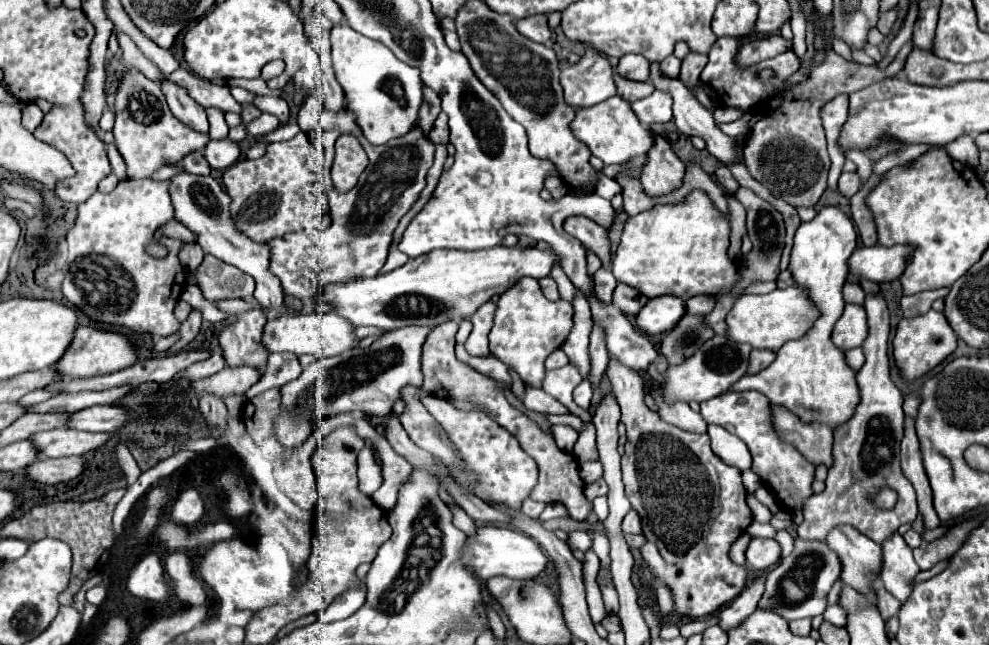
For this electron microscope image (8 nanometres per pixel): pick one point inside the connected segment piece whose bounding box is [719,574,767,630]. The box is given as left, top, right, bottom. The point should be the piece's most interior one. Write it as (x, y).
(745, 604)

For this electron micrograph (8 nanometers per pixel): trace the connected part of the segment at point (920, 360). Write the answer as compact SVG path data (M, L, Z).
M929 310L915 318L903 318L897 324L897 334L893 340L893 356L895 356L897 366L901 368L903 378L907 380L915 380L921 374L929 372L931 368L941 364L947 356L951 356L955 348L957 348L957 336L947 324L947 318L943 316L943 312Z

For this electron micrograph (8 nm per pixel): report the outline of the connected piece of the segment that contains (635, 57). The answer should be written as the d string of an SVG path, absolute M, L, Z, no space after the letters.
M625 54L619 58L617 74L629 80L649 80L649 62L639 54Z

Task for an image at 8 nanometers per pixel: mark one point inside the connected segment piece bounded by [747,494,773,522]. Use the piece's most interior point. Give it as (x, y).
(761, 513)

